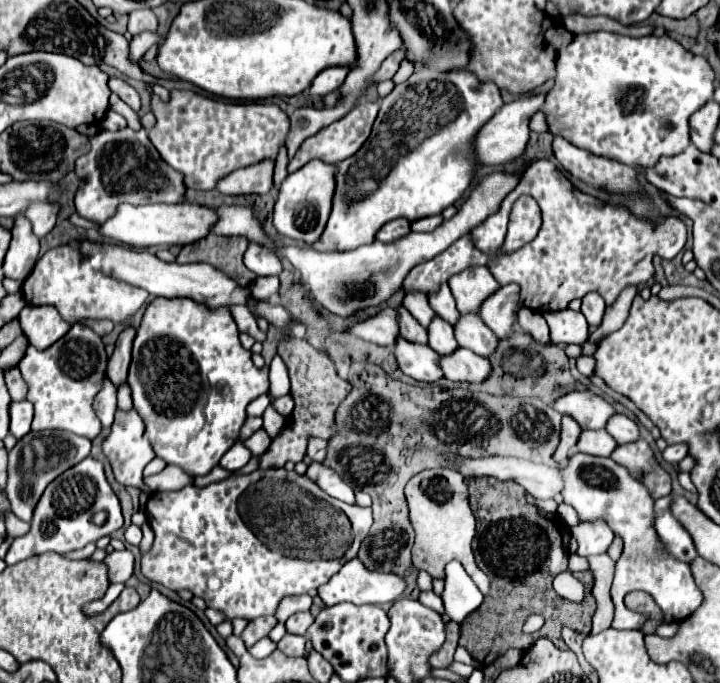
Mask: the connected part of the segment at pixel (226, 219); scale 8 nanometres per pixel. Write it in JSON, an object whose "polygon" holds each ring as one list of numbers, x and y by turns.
{"polygon":[[219,207,215,211,219,215,217,225,213,227,215,235,243,235,249,241,275,249,273,241,263,233,259,221,247,207]]}

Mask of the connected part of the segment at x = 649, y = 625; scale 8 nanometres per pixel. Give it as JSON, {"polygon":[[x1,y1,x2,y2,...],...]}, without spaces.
{"polygon":[[633,591,625,597,625,605,633,611,639,611,639,613,647,613,651,619,643,625,643,633,649,635,649,633,655,633,655,627,663,623,661,619,661,609,651,601,651,595,643,593,643,591]]}

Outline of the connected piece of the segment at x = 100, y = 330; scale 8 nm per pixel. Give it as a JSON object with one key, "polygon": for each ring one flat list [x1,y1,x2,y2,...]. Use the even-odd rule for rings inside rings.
{"polygon":[[79,321,83,325,89,325,99,337,105,337,107,333,113,331,113,323,111,321]]}

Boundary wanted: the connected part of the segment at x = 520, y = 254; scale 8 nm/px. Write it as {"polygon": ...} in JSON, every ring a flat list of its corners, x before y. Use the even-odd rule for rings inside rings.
{"polygon":[[539,159,535,161,535,167,529,167,521,183,503,199,499,211,491,215,487,221,471,229,473,243,485,253,487,257,493,257,489,261,487,269,493,273,495,281,499,285,505,283,517,283,521,287,521,297,517,303,515,313,521,307,527,307,537,313,545,311,563,311,573,299,583,299,587,293,597,291,607,305,611,305,619,291,625,285,645,285,653,277,653,257,659,255,663,259,673,259,685,245,687,239,687,229,685,223,679,217,657,217,657,219,639,219,635,217,625,205,611,205,611,203,601,203,595,197,579,191,549,159],[519,195,531,195,537,205,541,207,541,227,537,237,523,245,521,249,513,253,501,253,501,245,505,241,505,229,507,229,507,217,511,211,511,205,519,199]]}

